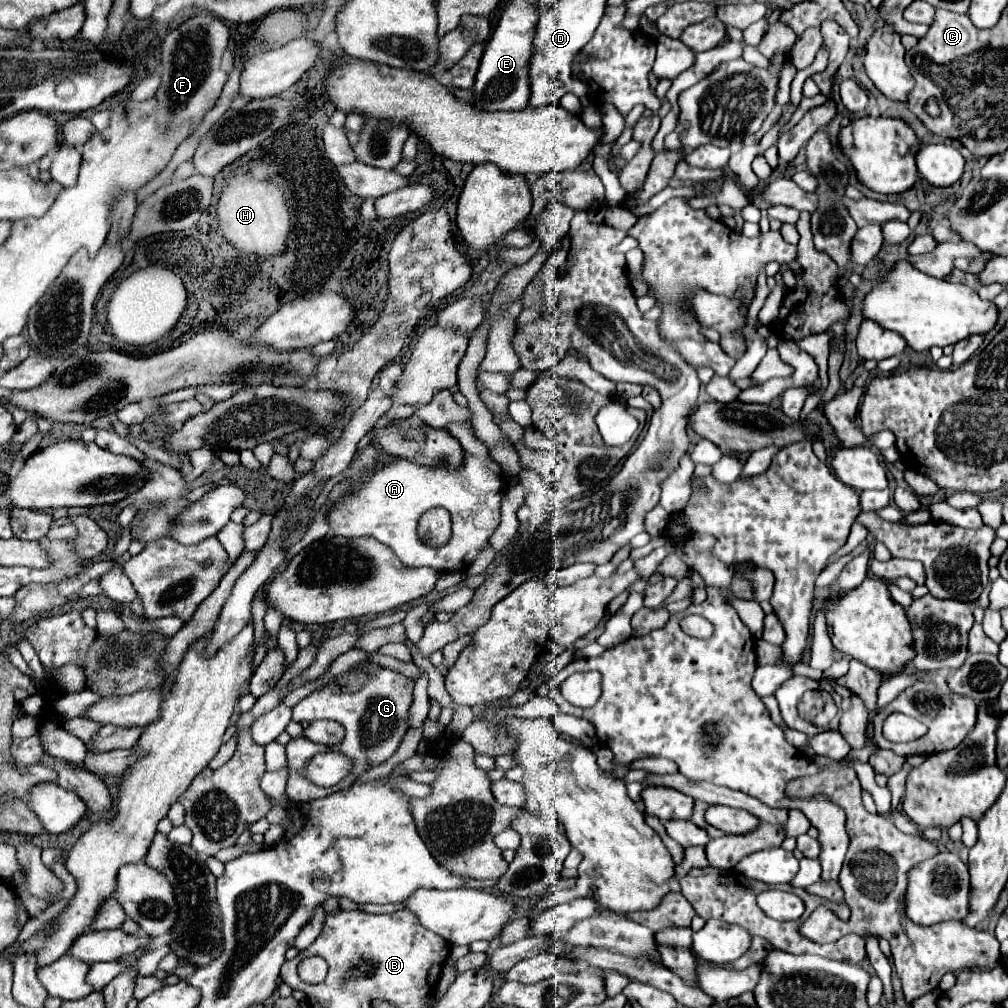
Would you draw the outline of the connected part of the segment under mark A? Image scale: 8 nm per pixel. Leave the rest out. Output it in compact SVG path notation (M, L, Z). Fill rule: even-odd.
M473 455L465 457L461 469L447 469L447 467L431 469L431 467L421 467L407 459L391 459L389 463L377 465L375 471L361 481L361 487L357 491L349 493L349 497L345 497L345 501L341 501L341 505L337 505L337 509L329 515L329 525L331 525L333 535L377 537L381 543L389 545L395 551L395 555L401 559L401 563L407 567L429 565L443 573L451 571L451 569L465 571L467 569L465 565L471 565L475 561L477 553L487 545L491 533L497 529L499 507L501 507L501 499L503 499L507 487L509 487L507 477L491 475L485 467L485 461L479 457L473 457ZM429 507L445 507L451 513L453 537L443 547L429 547L429 545L421 543L421 539L417 539L417 521Z

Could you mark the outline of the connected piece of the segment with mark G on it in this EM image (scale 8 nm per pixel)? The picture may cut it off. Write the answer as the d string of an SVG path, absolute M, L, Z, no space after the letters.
M377 665L377 673L365 681L357 693L345 693L337 685L327 685L321 691L311 693L299 701L292 710L293 720L335 720L345 727L345 739L339 743L339 751L353 759L351 779L353 783L371 767L387 761L399 747L403 735L409 729L409 707L413 703L413 685L411 677L405 677L399 671Z

